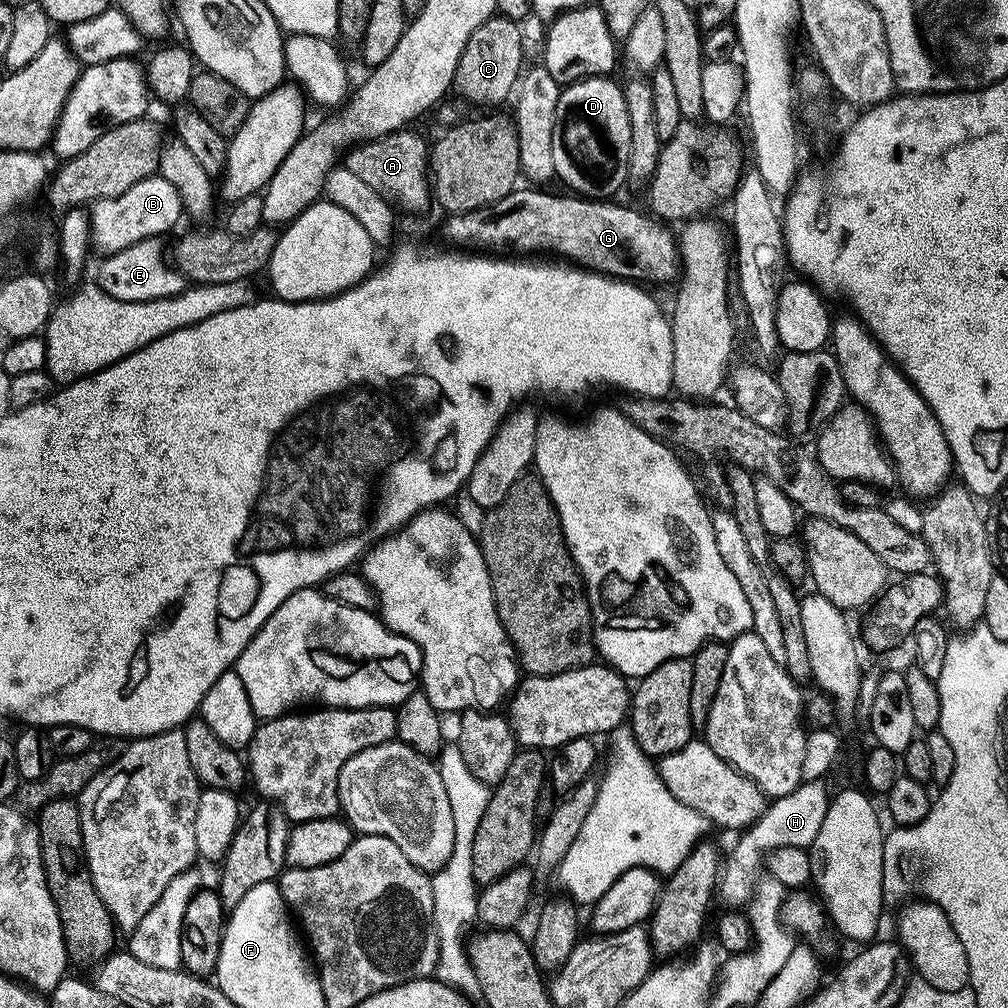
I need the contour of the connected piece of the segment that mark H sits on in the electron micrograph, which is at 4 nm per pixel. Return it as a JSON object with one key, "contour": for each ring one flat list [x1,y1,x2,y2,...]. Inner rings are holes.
{"contour":[[811,780,802,784,794,794,786,799,773,801,759,821,741,833,741,838,732,852,732,861,727,861,718,885,719,899,724,899,729,909,740,910,743,904,751,903,758,886,756,867,771,854,783,848,811,849,822,825,829,813,832,792,828,790,827,781]]}

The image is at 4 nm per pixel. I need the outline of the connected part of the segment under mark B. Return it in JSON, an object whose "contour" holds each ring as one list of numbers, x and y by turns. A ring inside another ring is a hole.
{"contour":[[159,174,151,176,146,182,138,182,134,190,126,190,126,194,118,198,97,200,91,212,90,244,95,251,97,248,104,252,105,257,116,256,143,240,166,237,167,232,186,216,178,190]]}

